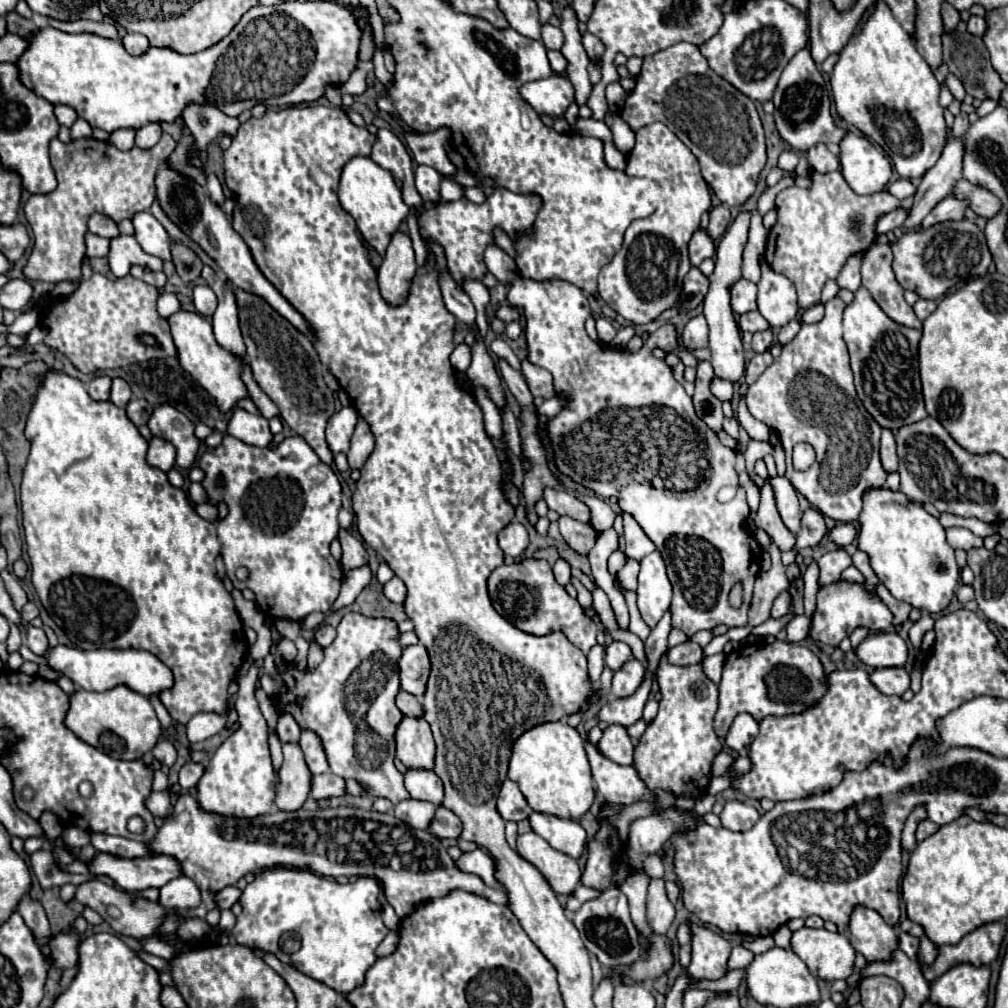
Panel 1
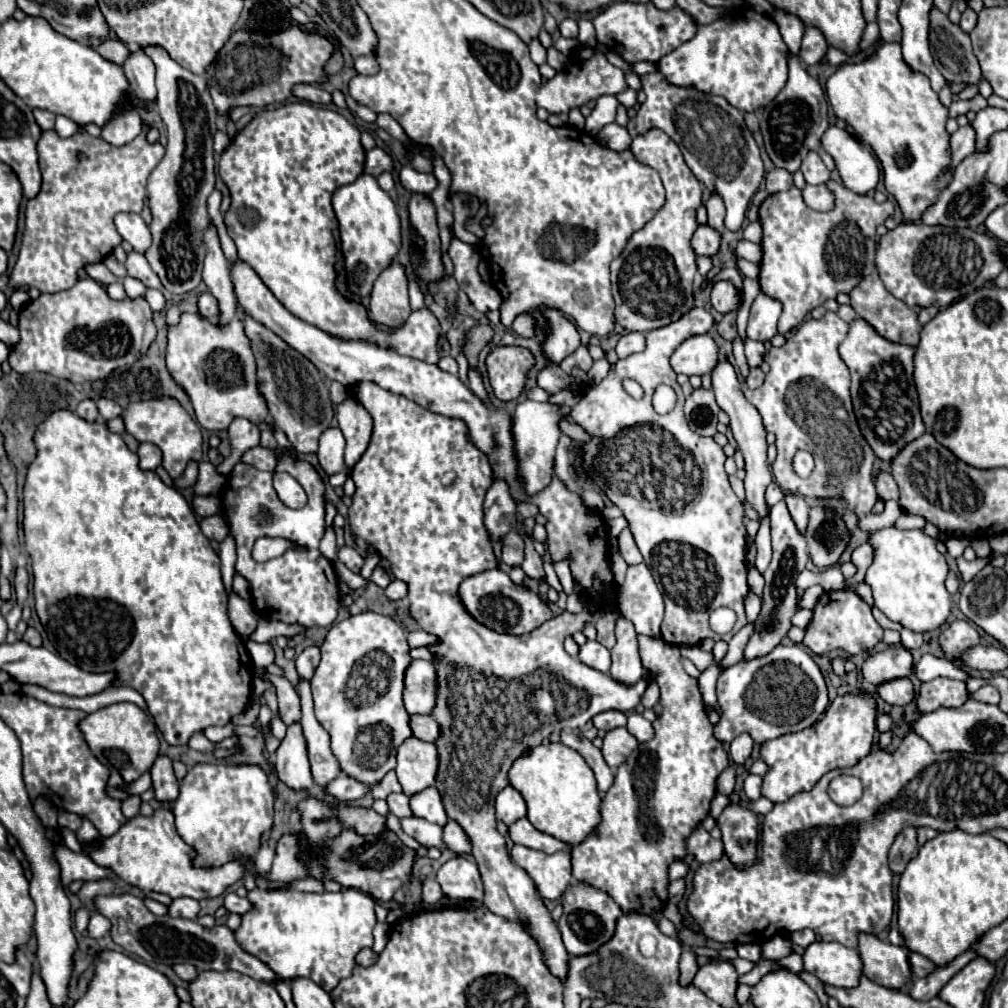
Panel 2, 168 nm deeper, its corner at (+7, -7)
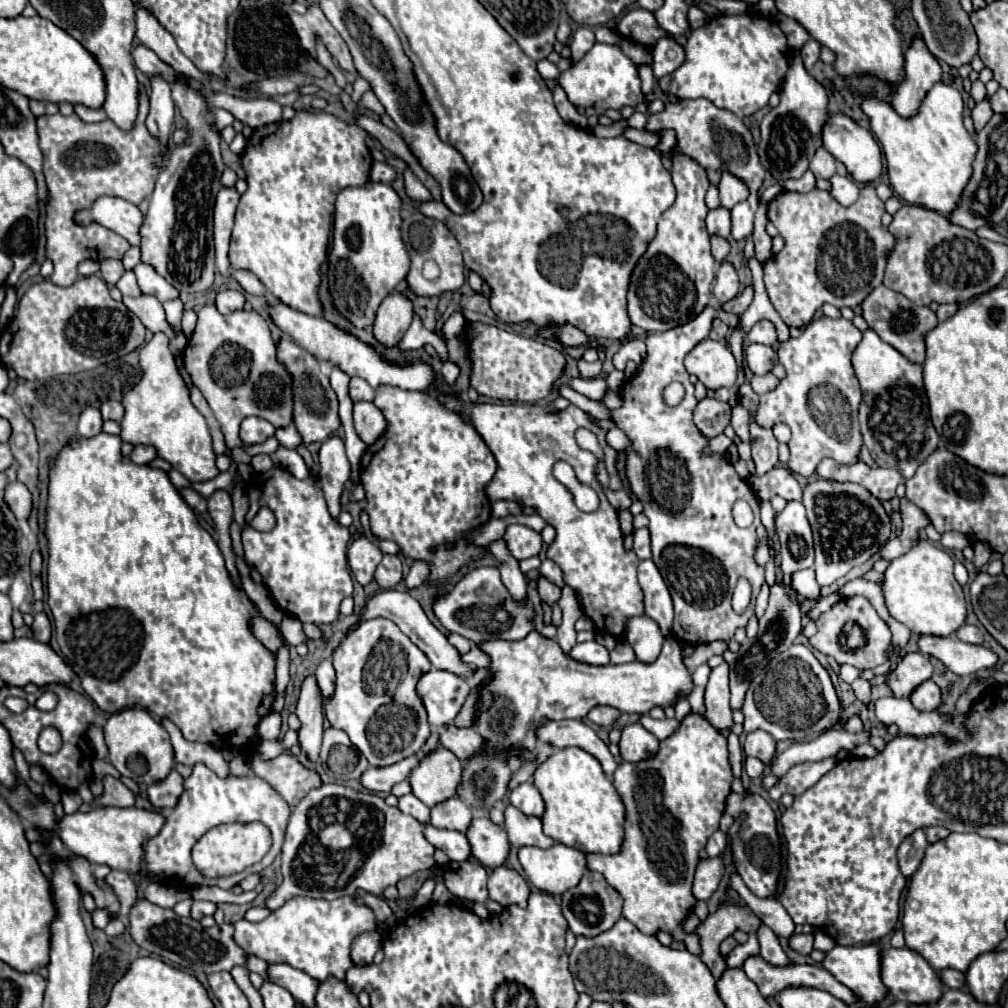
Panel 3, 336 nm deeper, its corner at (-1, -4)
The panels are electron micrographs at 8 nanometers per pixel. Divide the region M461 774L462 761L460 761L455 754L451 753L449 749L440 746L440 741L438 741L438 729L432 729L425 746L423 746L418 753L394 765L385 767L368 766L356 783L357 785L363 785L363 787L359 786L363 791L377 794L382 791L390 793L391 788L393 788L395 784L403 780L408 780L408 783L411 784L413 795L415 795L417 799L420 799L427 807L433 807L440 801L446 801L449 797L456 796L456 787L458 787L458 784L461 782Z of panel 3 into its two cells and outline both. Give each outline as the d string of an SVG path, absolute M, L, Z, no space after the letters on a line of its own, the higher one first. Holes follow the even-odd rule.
M432 729L431 735L428 737L425 746L423 746L418 753L394 765L385 767L368 766L356 783L357 785L363 785L363 787L359 787L366 792L371 792L373 794L381 793L382 791L390 793L391 788L393 788L395 784L403 780L408 780L409 772L411 772L411 769L414 769L419 759L426 756L427 753L434 752L439 746L438 729Z
M439 746L434 752L419 759L408 775L412 793L427 807L456 796L456 787L461 782L462 761L449 749Z

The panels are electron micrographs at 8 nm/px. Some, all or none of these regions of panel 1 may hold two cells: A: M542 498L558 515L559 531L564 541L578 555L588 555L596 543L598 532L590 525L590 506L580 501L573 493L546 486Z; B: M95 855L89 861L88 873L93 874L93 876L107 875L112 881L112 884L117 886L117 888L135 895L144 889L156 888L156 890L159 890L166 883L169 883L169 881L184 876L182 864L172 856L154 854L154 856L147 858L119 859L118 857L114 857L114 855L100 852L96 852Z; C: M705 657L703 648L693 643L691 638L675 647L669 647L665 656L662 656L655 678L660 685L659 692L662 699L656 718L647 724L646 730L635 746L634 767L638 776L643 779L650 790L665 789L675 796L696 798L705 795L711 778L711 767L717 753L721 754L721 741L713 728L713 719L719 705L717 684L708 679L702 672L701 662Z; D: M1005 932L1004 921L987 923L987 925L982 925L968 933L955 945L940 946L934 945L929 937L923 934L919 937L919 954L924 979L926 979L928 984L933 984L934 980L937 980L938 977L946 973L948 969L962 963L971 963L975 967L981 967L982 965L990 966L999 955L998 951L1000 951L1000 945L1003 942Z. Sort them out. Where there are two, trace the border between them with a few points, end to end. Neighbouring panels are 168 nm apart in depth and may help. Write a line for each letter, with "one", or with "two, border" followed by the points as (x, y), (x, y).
A: two, border (561, 516), (571, 516), (589, 524)
B: one
C: two, border (665, 656), (670, 663), (679, 666), (700, 662)
D: two, border (937, 946), (932, 962), (921, 961)

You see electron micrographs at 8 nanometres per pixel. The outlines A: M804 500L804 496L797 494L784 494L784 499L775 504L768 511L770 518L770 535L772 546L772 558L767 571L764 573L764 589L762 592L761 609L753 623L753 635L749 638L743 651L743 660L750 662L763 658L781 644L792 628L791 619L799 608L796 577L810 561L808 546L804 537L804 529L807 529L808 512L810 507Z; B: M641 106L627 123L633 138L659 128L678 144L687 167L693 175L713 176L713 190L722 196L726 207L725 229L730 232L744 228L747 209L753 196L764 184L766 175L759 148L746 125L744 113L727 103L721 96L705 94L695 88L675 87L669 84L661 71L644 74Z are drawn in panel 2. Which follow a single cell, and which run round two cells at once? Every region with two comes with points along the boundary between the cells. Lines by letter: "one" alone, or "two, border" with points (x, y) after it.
A: two, border (784, 499), (783, 503), (794, 524), (803, 533)
B: one

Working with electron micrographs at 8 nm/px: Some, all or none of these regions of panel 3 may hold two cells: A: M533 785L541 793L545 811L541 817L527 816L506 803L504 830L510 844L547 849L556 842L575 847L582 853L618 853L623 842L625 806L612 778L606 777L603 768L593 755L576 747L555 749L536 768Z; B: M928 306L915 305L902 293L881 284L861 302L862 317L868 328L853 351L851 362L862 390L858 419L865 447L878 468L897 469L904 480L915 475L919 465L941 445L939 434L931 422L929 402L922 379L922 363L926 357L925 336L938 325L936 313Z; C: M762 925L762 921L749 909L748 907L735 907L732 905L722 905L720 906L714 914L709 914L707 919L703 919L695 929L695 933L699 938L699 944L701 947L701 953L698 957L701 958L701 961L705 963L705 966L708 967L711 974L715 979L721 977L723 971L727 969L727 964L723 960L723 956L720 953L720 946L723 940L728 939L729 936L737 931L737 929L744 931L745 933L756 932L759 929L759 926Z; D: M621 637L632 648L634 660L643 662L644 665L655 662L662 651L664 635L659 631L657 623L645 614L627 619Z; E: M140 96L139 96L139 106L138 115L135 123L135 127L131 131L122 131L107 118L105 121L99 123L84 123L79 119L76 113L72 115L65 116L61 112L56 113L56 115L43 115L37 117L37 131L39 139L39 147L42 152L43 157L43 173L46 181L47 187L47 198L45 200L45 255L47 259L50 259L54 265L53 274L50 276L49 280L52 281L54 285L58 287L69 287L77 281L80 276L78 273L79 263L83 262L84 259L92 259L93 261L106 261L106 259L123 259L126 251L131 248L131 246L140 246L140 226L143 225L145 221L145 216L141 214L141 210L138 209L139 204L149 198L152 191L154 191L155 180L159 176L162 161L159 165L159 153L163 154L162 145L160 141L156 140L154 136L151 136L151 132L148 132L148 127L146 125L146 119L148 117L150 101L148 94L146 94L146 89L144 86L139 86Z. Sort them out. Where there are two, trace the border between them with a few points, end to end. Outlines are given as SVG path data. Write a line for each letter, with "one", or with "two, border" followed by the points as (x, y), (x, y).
A: two, border (540, 817), (542, 830), (555, 842)
B: two, border (868, 328), (871, 328), (909, 360), (921, 364)
C: one
D: one
E: two, border (137, 206), (123, 197), (104, 195), (74, 216), (79, 223), (99, 222), (132, 245)

